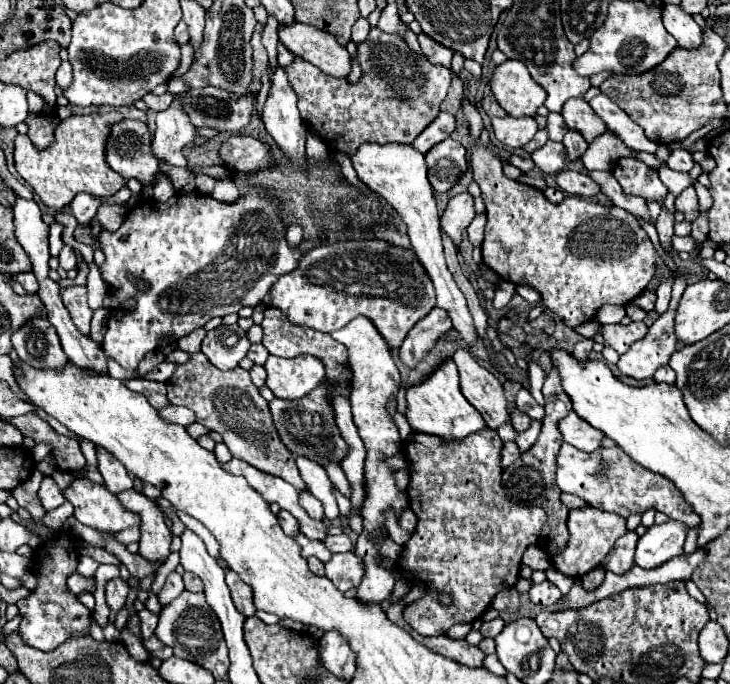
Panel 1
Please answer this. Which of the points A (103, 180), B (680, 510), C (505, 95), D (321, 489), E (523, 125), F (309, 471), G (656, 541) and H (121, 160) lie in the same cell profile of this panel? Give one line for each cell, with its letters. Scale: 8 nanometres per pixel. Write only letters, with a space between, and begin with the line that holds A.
A
B
C
D F
E
G
H

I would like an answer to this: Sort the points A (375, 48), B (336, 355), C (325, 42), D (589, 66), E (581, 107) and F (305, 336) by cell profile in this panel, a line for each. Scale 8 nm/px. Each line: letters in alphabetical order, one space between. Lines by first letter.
A
B F
C
D
E

